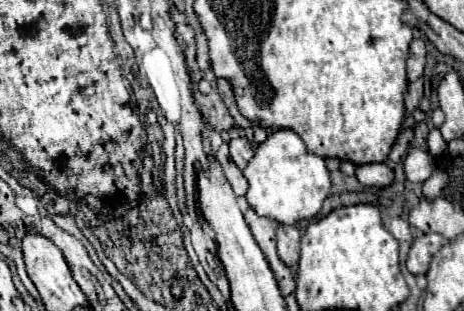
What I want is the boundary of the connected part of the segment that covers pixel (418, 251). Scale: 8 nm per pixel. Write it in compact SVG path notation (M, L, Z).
M425 233L421 237L417 237L411 245L409 251L409 259L407 259L407 269L413 275L423 275L429 269L429 263L433 259L433 255L445 245L445 237L437 235L437 233Z

